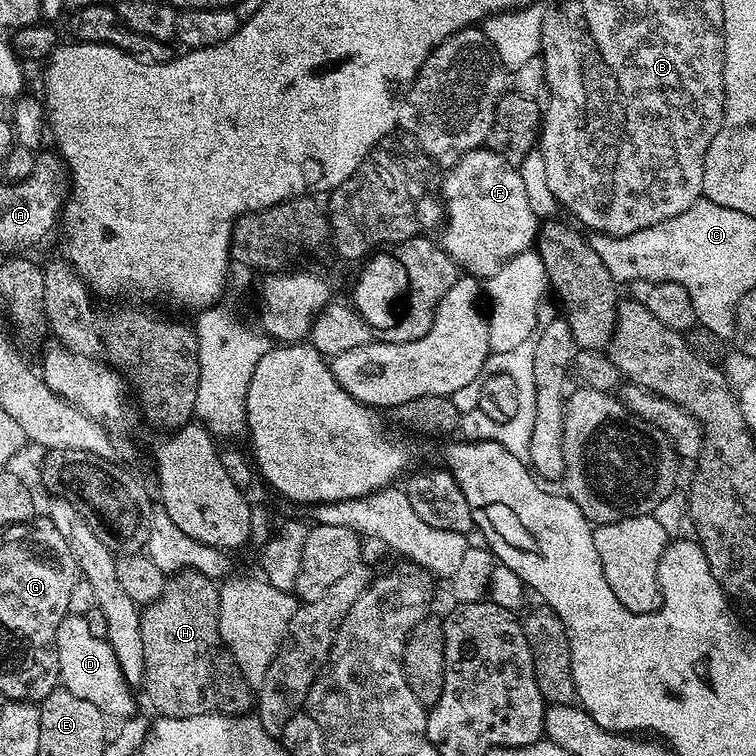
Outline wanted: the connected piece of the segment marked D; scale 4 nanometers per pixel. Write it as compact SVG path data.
M69 614L64 617L56 631L56 649L58 650L60 680L63 687L70 690L70 694L78 694L78 698L86 698L86 702L94 702L94 706L98 706L98 710L102 710L105 717L108 718L112 718L112 716L128 718L137 711L136 700L132 697L133 689L120 672L118 658L114 654L114 650L108 645L105 637L90 634L90 626L86 626L83 616Z

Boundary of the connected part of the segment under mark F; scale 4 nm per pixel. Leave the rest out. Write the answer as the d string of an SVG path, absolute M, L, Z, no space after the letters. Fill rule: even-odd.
M481 146L467 152L445 172L446 176L444 178L443 175L440 182L440 198L444 207L442 246L459 269L479 280L487 280L510 258L533 247L540 230L540 220L528 203L519 171L492 149Z

